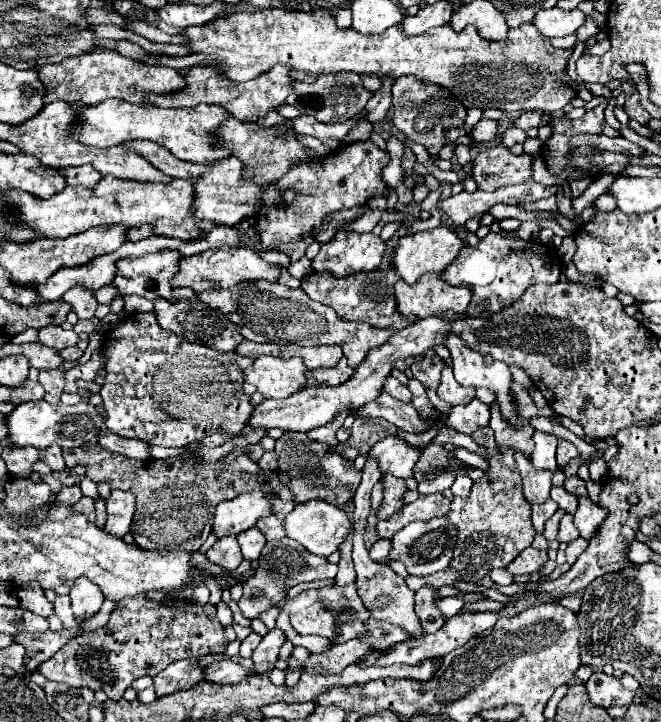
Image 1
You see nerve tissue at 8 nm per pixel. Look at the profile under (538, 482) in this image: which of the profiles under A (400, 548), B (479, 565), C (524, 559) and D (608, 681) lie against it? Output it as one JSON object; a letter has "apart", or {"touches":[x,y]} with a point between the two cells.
{"A":"apart","B":{"touches":[521,480]},"C":"apart","D":"apart"}

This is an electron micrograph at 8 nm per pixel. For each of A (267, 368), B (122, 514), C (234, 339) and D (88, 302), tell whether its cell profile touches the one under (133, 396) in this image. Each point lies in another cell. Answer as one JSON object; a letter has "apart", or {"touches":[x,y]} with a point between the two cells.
{"A":{"touches":[244,369]},"B":"apart","C":{"touches":[187,340]},"D":"apart"}

